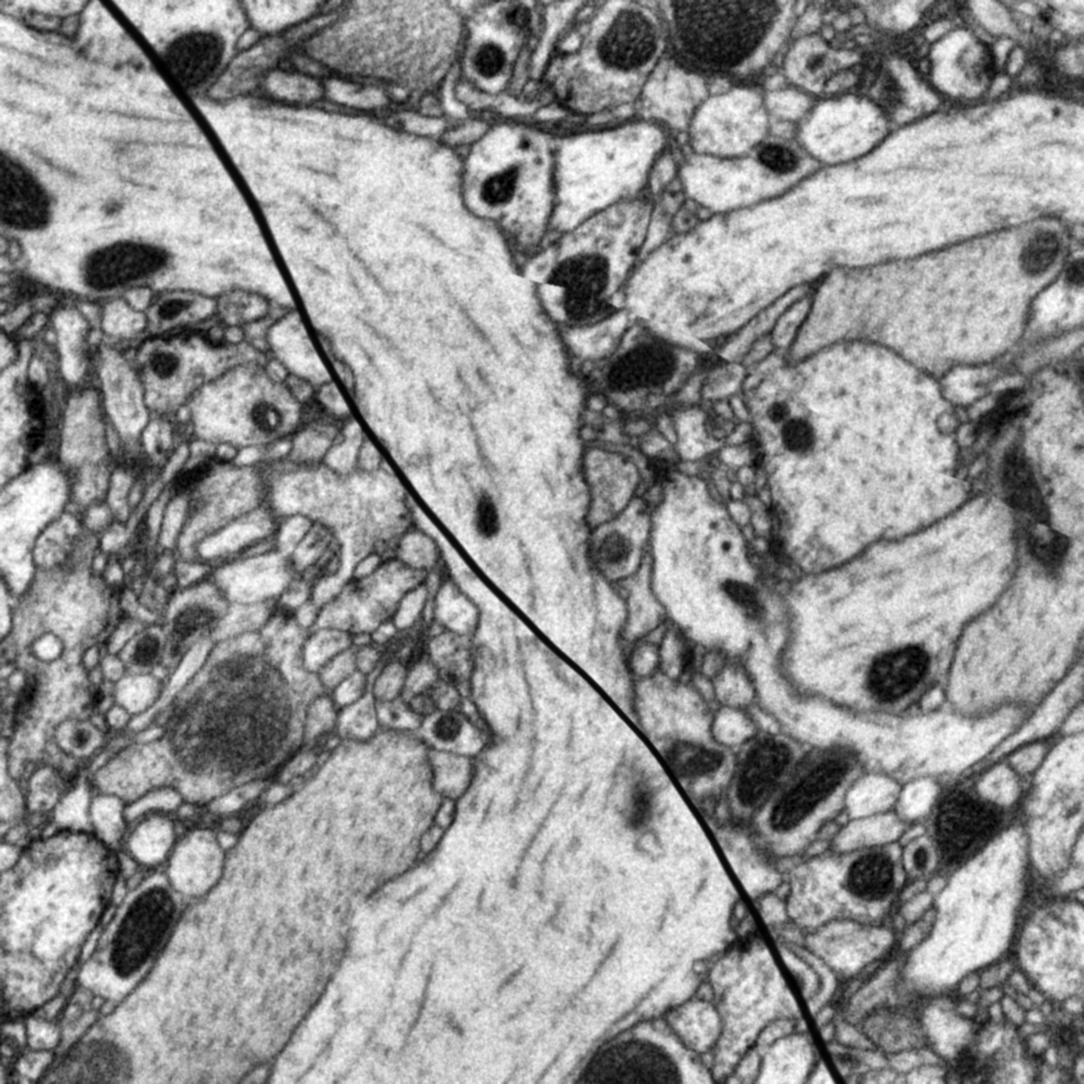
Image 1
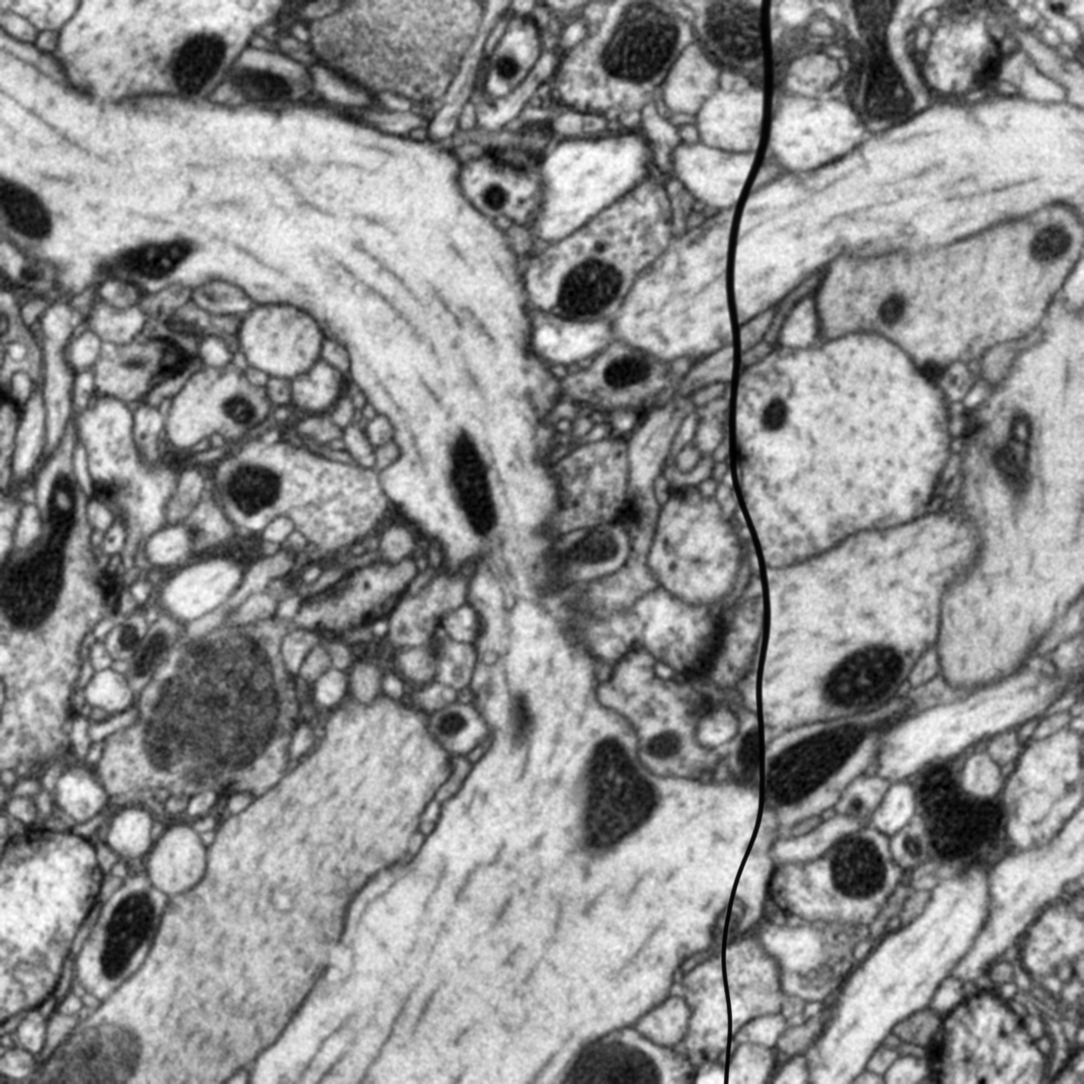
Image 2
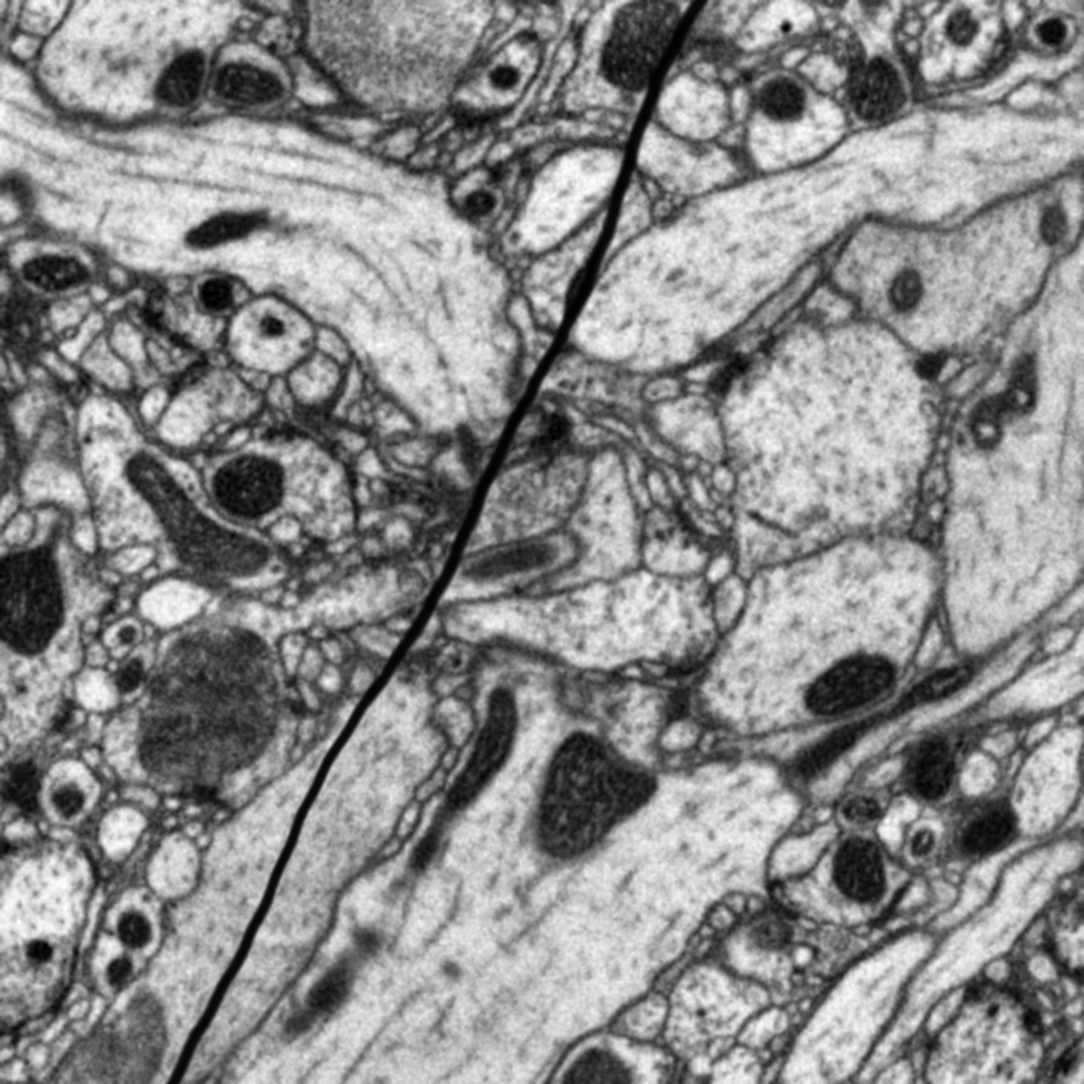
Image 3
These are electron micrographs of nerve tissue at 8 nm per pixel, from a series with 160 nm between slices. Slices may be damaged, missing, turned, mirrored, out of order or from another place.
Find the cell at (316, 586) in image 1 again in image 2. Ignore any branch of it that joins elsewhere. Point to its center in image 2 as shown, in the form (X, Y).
(334, 502)

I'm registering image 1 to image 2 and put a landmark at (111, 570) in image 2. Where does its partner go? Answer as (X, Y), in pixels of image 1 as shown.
(123, 571)

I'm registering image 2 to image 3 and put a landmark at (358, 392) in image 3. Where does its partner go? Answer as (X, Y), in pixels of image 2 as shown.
(353, 388)

